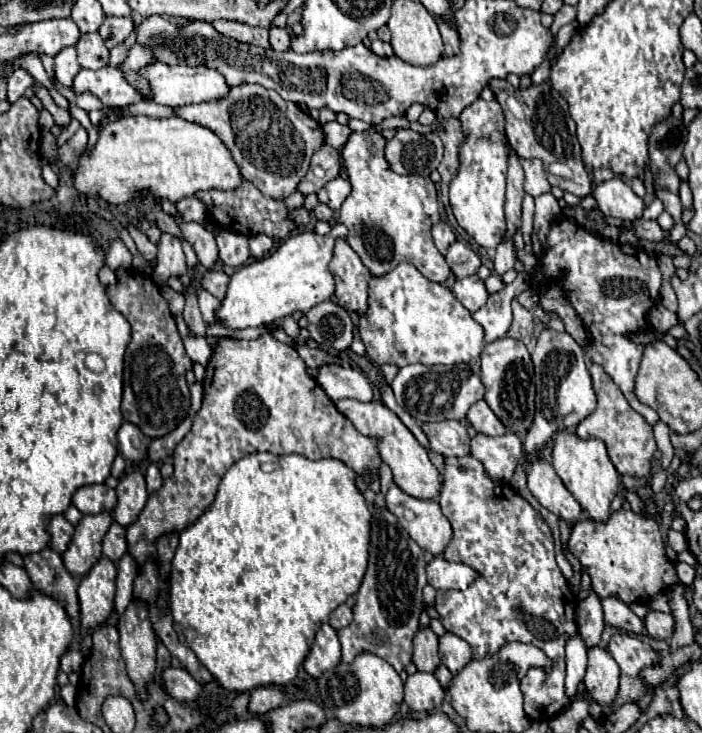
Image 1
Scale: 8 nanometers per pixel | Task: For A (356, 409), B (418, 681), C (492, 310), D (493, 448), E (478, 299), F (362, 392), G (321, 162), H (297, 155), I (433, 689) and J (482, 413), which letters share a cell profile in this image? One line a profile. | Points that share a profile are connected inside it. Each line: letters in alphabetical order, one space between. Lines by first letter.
A
B I
C
D
E
F
G
H
J

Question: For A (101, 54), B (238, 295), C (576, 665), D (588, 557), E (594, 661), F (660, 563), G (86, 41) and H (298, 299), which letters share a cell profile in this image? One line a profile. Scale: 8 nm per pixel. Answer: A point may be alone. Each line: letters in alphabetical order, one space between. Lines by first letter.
A G
B H
C
D F
E

